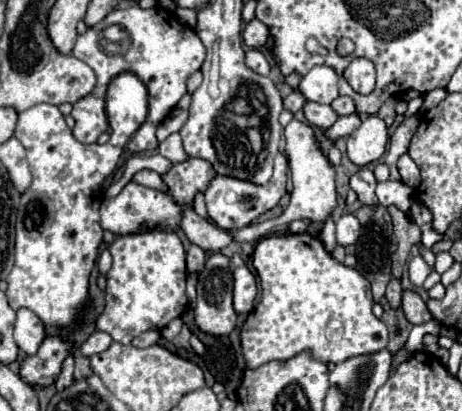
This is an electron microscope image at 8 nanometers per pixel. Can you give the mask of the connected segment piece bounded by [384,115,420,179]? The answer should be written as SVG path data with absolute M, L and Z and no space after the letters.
M418 115L406 117L406 119L396 127L396 131L394 131L392 137L390 137L388 153L386 153L386 157L384 157L384 163L386 163L388 169L390 169L390 179L400 179L398 169L396 169L396 161L398 161L400 155L408 153L408 147L410 147L410 141L412 141L416 129L418 129L418 123L420 123Z

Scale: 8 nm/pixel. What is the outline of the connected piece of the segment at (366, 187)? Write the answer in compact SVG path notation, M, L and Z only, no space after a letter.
M362 169L358 171L356 175L352 175L350 179L350 187L358 193L358 199L366 205L376 205L378 199L376 199L376 177L372 173L372 169Z

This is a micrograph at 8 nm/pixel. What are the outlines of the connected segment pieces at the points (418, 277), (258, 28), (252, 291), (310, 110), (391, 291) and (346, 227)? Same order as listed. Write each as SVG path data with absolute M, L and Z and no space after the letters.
M420 255L414 257L408 263L408 272L410 281L415 286L422 286L432 268L422 259Z
M252 19L250 23L246 23L244 33L242 33L244 43L246 43L248 47L252 47L252 49L262 49L262 47L266 45L268 37L270 37L270 33L268 33L266 25L260 23L258 19Z
M232 267L234 275L234 311L236 313L250 313L254 309L256 299L256 281L248 267Z
M306 101L304 115L310 125L326 127L326 129L330 125L334 125L334 121L338 119L338 113L334 113L334 109L330 105L320 105L320 103L312 103L312 101Z
M392 279L388 283L386 299L388 299L388 303L390 303L392 309L400 309L400 305L402 305L402 287L400 287L400 281L398 279Z
M344 213L338 221L336 221L336 239L338 245L354 245L360 237L360 223L352 213Z

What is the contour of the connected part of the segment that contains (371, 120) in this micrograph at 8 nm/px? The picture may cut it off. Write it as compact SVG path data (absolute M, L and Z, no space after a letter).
M370 115L348 137L348 157L354 165L368 165L384 155L386 143L388 143L388 129L384 121L376 115Z

